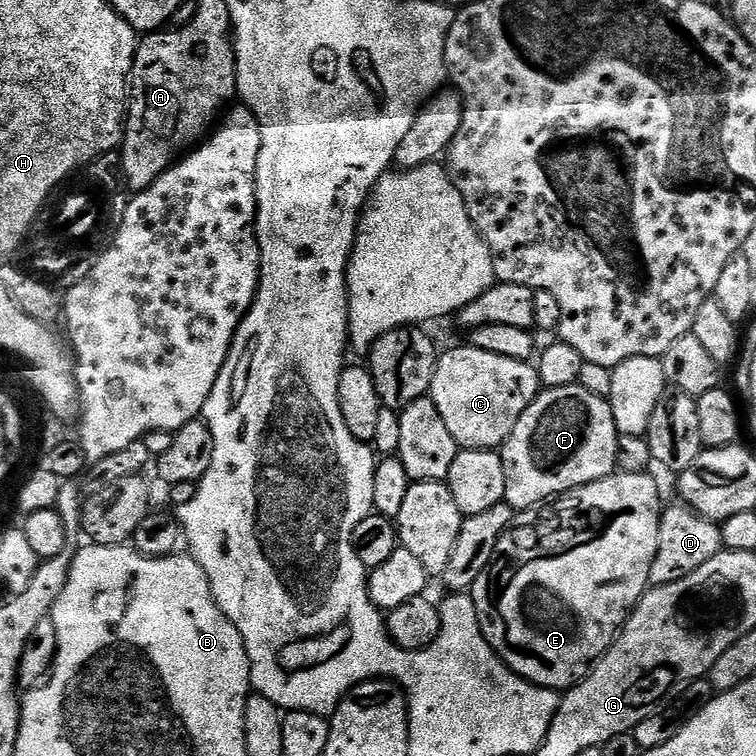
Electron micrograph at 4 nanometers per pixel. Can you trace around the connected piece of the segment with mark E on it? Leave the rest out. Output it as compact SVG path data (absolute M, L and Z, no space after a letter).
M645 471L626 472L608 476L584 488L575 488L573 492L566 492L563 496L553 499L547 506L541 507L535 513L536 520L529 524L513 527L505 532L500 539L498 555L492 561L491 568L474 582L470 589L470 595L482 634L486 642L492 647L493 653L504 661L504 665L511 672L527 680L530 684L536 684L539 688L550 688L553 690L567 690L573 684L589 675L590 669L596 661L612 647L618 633L623 629L631 611L640 603L645 592L649 591L650 566L658 554L658 534L660 533L660 517L662 515L662 503L660 504L660 488L652 476L646 476Z

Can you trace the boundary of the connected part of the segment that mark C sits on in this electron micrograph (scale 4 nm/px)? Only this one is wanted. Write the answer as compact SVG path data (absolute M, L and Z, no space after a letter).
M465 346L452 348L437 359L430 398L461 449L496 450L507 442L518 418L541 391L540 373L531 363Z

